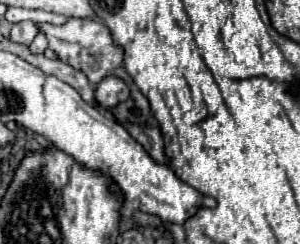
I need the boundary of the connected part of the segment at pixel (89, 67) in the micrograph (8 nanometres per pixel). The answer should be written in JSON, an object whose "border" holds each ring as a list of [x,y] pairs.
{"border":[[[69,19],[65,25],[51,25],[51,23],[37,23],[37,29],[47,37],[49,49],[53,49],[59,61],[81,69],[91,83],[99,83],[103,77],[109,75],[111,69],[117,69],[123,63],[121,47],[113,43],[113,37],[101,21],[95,19]]]}

